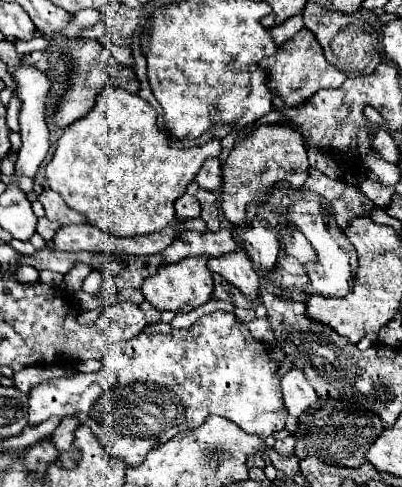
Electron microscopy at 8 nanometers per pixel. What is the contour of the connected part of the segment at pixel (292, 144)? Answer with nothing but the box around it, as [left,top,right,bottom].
[221,123,309,227]

